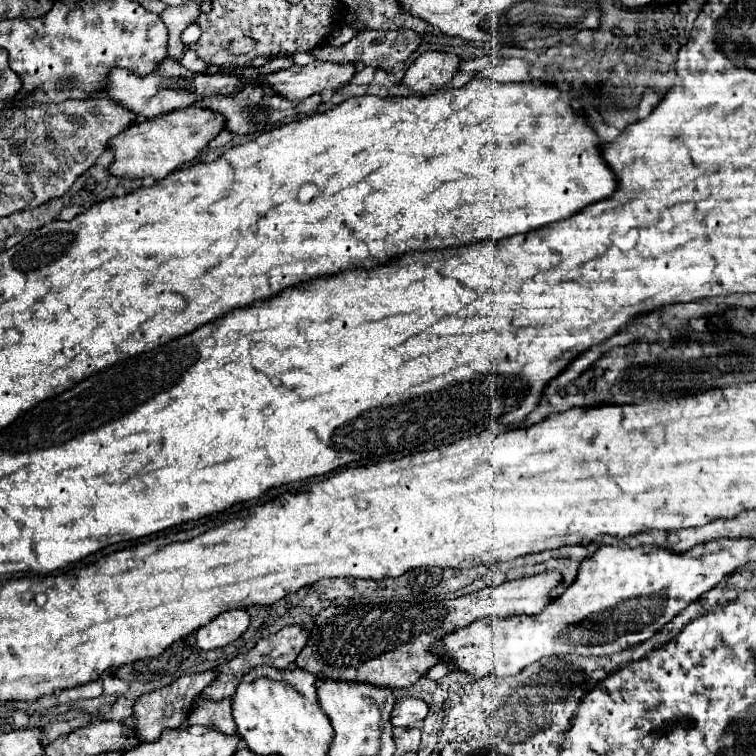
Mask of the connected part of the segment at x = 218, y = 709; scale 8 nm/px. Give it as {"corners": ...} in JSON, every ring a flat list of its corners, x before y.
{"corners":[[203,697,195,699,193,711,187,717,187,725,209,725,223,733,237,733,229,699,221,701,203,701]]}

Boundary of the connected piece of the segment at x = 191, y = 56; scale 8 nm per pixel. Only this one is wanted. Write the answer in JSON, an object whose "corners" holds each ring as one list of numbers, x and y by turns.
{"corners":[[185,49,183,57,181,57,181,65,193,73,207,73,207,69,209,69,209,65,205,61,201,61,191,49]]}

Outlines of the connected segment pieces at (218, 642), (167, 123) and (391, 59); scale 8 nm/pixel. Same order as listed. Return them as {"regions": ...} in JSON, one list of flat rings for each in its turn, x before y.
{"regions":[[[243,609,225,611,197,631,197,647,209,651,239,639,249,627,249,615]],[[187,107,175,113,159,115,155,119,133,123,109,145,115,151,115,161,109,171,121,179,143,179,151,175,161,181,169,173,199,157,199,153,209,145,209,141,215,139,223,129,225,117,215,111,211,113,207,107]],[[401,29,399,33,383,33,387,37,375,37,375,31,359,31,349,43,341,47,315,47,311,53,317,61,331,61,331,63,357,63,361,61,367,67,377,67,383,71,391,71,397,63,403,63,419,45,421,45,421,35,413,33,411,29]]]}

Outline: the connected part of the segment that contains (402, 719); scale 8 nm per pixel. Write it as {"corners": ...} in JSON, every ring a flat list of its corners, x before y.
{"corners":[[405,697,395,703,395,709,391,713,391,723,401,729,419,727,421,721,427,717,429,705,417,697]]}

